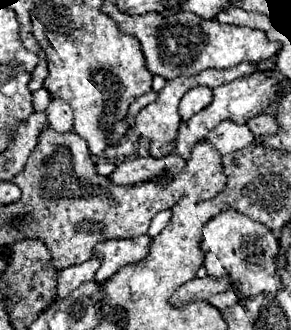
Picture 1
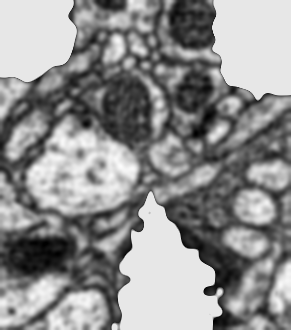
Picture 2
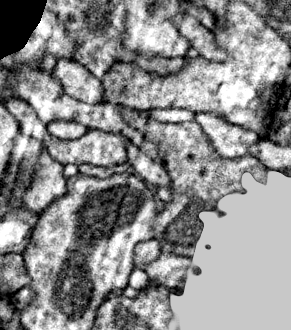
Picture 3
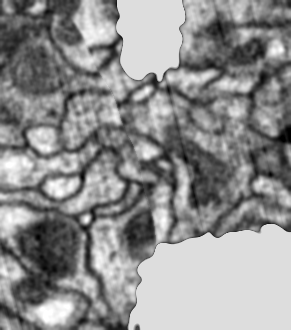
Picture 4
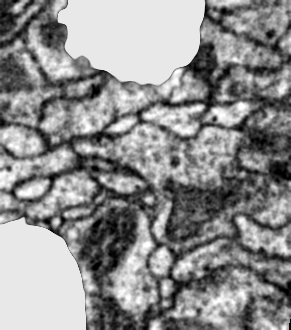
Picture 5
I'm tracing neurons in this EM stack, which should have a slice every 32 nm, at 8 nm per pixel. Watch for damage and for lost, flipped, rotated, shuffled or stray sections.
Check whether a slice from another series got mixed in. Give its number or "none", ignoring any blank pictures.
2

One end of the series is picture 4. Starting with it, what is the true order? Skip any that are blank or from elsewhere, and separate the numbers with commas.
4, 1, 5, 3

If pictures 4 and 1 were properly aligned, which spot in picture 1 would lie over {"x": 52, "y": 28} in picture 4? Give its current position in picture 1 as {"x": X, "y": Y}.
{"x": 272, "y": 240}

